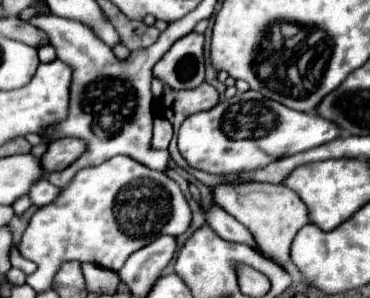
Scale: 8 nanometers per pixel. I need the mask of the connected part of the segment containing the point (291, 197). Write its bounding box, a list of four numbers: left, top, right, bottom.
[212,181,308,265]

